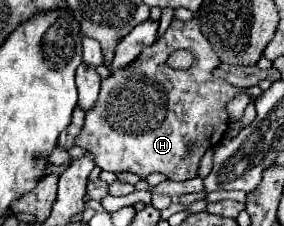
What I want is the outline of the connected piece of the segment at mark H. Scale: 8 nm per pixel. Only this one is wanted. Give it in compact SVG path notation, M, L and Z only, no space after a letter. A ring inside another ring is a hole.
M173 18L167 32L149 48L145 48L137 60L129 66L111 72L101 80L101 92L95 106L87 112L81 134L75 138L75 146L85 148L93 154L95 164L101 170L109 172L133 172L141 178L147 178L151 172L161 172L169 180L189 180L195 178L201 156L209 146L221 142L223 132L227 130L227 102L241 90L225 84L225 80L213 76L213 68L219 66L217 54L209 48L209 42L199 30L195 18L181 22ZM175 50L189 50L195 56L195 62L189 70L173 70L165 64L167 56Z

